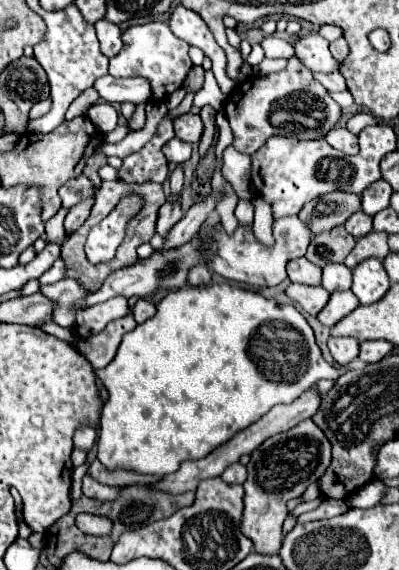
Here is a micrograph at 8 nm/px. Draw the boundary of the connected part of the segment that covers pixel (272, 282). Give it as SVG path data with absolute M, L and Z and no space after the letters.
M278 217L272 223L272 233L274 233L274 245L266 247L254 237L252 227L238 225L238 229L230 237L224 231L224 227L220 223L216 223L212 227L214 245L208 255L210 269L230 281L248 283L248 285L256 285L256 287L276 287L278 283L282 283L286 279L286 263L290 259L304 257L306 247L312 239L312 231L298 217Z

